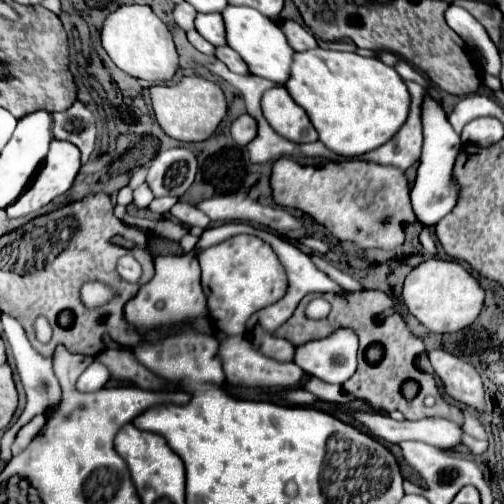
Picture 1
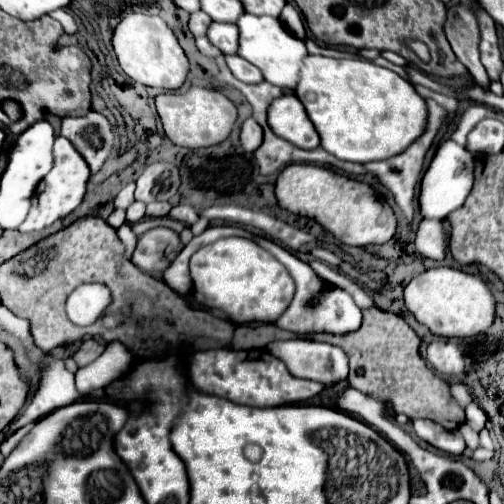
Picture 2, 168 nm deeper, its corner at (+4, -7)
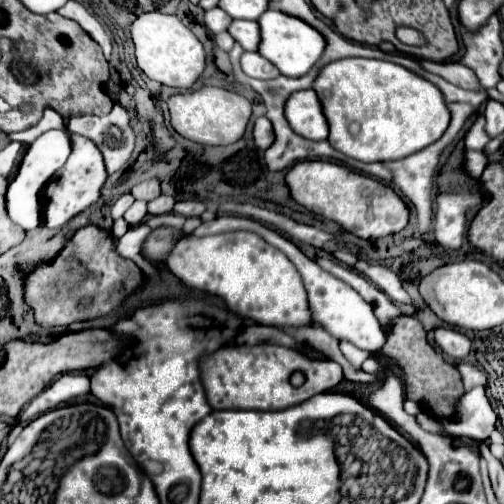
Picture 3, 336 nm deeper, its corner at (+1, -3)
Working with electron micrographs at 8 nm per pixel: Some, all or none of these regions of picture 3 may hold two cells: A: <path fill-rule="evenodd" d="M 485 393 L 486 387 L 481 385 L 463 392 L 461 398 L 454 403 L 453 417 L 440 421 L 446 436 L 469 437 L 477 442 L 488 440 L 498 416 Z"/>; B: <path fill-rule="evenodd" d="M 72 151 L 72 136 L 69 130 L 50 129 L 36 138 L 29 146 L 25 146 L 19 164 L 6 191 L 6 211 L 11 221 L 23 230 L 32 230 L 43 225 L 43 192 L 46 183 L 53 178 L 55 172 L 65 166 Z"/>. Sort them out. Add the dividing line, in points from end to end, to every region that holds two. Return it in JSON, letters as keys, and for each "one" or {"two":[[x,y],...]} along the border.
{"A":"one","B":"one"}

